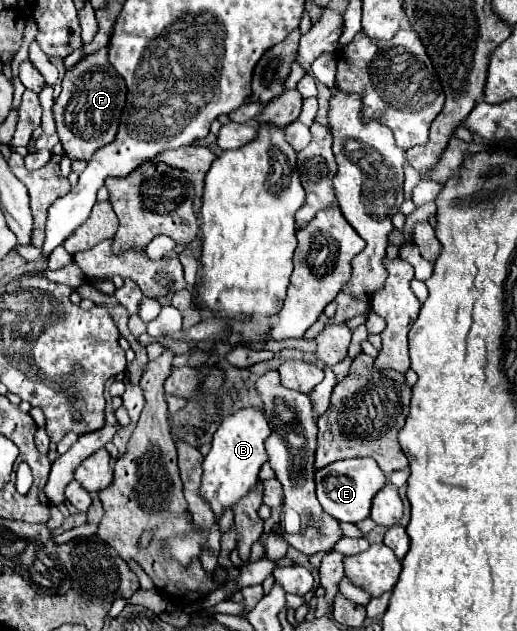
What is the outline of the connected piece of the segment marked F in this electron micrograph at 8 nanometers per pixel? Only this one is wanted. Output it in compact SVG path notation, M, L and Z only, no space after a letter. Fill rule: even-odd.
M103 47L67 69L63 77L63 91L53 105L59 139L65 153L73 159L89 161L99 147L115 139L119 129L119 119L127 99L127 85L123 83L123 77L119 77L117 71L111 67L107 55L109 47Z

